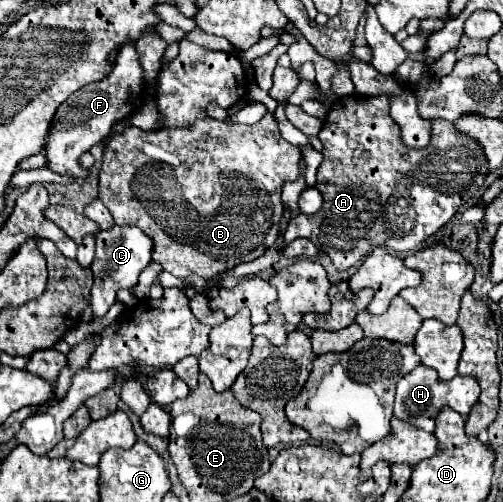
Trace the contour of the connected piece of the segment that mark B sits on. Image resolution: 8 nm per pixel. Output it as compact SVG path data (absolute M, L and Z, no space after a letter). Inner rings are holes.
M147 100L135 116L131 116L133 126L137 128L127 128L123 134L111 136L105 144L103 168L99 174L99 198L109 208L115 224L139 226L153 238L153 260L177 278L187 278L191 274L215 278L241 262L253 262L265 254L279 234L279 220L283 216L281 188L285 182L295 182L301 176L301 152L297 146L283 140L273 114L267 112L253 126L219 122L227 118L227 112L229 116L237 114L237 107L235 104L229 110L221 110L217 104L211 104L211 108L207 108L208 118L196 120L188 128L159 130L159 108L155 100ZM137 182L143 182L145 186L141 198L137 198Z

